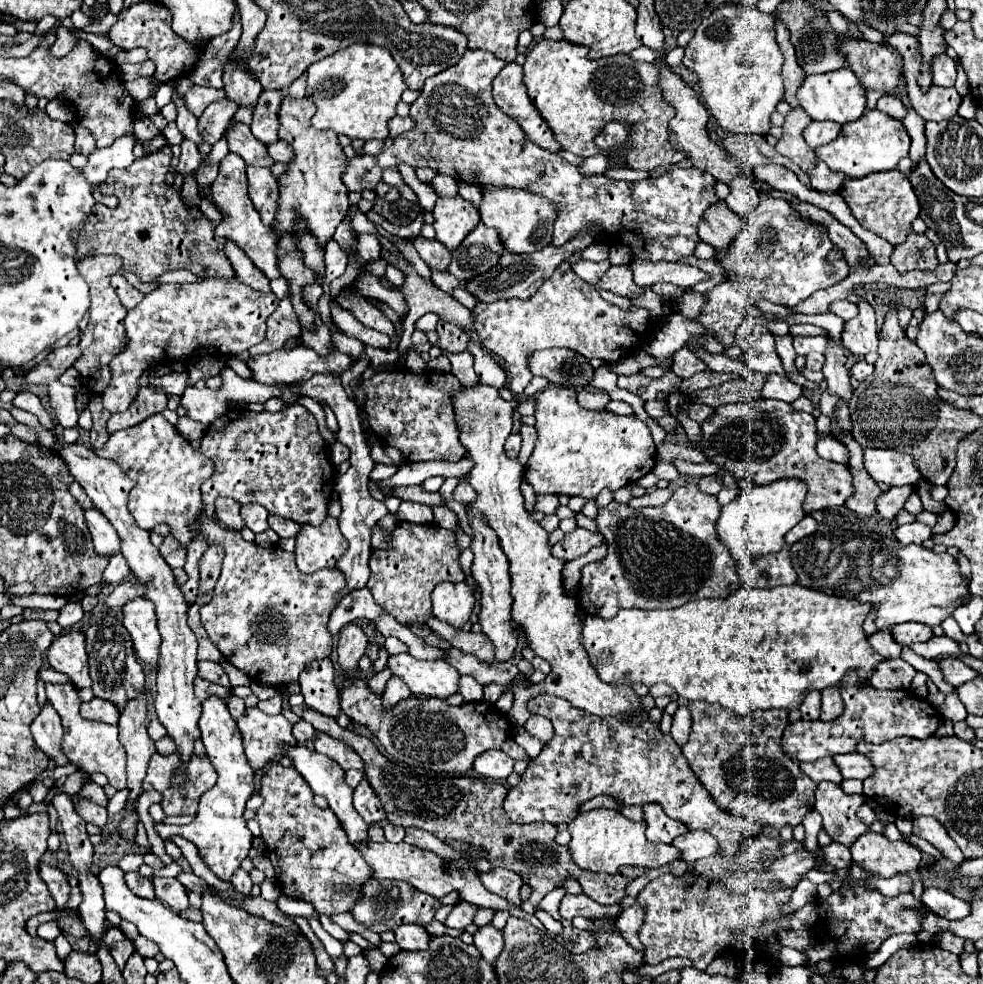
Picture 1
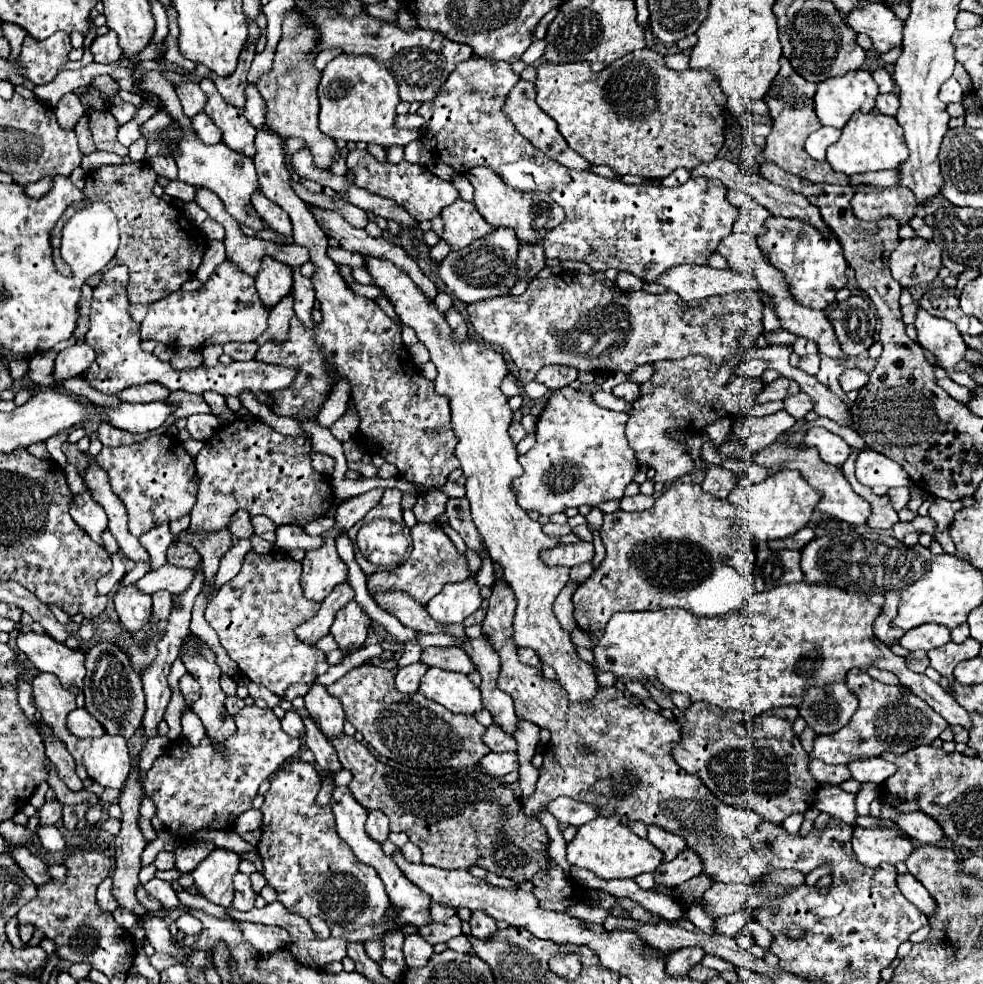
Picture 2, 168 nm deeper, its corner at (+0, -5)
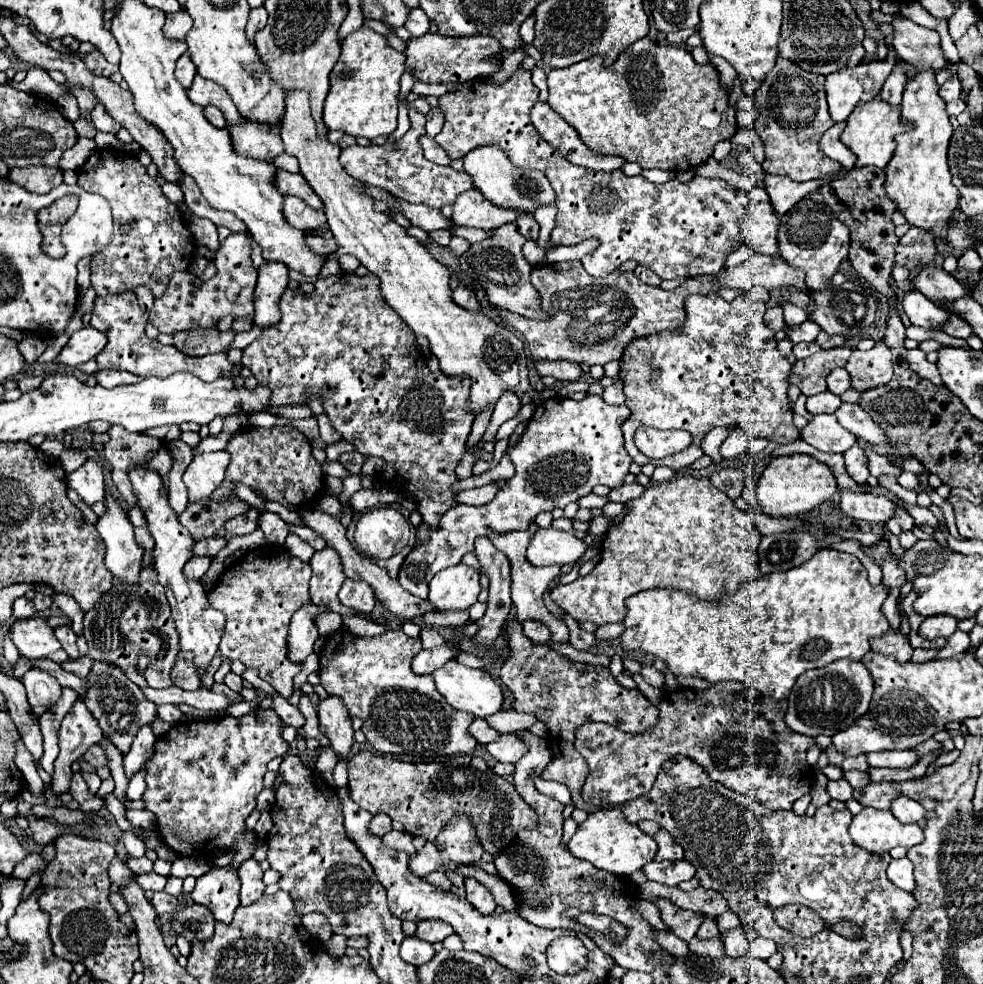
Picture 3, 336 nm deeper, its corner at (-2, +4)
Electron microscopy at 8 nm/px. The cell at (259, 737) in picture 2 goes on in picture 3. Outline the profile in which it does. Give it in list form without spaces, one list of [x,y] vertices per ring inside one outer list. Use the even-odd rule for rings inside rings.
[[[257,709],[249,715],[243,715],[241,719],[227,715],[219,721],[187,719],[173,725],[165,735],[157,737],[155,755],[147,763],[145,773],[147,789],[141,799],[145,809],[157,817],[157,833],[163,843],[183,857],[199,857],[203,851],[213,849],[223,849],[227,853],[231,851],[233,859],[229,867],[235,871],[243,861],[251,859],[257,849],[257,835],[245,827],[245,819],[255,809],[257,795],[263,791],[263,775],[267,773],[267,763],[279,755],[287,755],[289,745],[283,741],[281,733],[283,725],[279,723],[279,717],[269,709]]]

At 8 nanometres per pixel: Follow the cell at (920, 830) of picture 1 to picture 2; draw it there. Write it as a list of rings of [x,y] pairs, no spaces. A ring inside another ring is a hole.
[[[887,806],[887,808],[881,808],[881,818],[895,820],[913,840],[921,844],[939,844],[943,840],[941,826],[933,818],[921,814],[919,810],[911,814],[899,814],[895,808]]]

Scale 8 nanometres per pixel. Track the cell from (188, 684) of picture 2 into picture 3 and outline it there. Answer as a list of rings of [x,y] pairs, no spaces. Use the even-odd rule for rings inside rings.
[[[179,651],[177,661],[171,669],[171,679],[177,687],[185,689],[185,691],[197,691],[201,687],[201,679],[199,679],[199,671],[193,663],[191,651]]]

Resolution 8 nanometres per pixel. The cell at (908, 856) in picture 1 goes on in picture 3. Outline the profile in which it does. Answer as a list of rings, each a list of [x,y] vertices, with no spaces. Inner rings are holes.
[[[865,807],[861,813],[857,813],[853,817],[853,823],[849,827],[851,831],[851,837],[853,841],[871,851],[871,853],[885,853],[885,851],[891,851],[893,847],[897,845],[903,845],[903,847],[913,847],[913,845],[919,845],[923,841],[923,831],[917,823],[901,823],[899,819],[895,819],[895,815],[887,809],[887,811],[881,811],[881,809],[869,809]]]

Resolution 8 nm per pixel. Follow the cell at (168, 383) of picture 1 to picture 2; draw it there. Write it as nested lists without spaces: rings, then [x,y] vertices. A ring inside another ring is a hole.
[[[147,382],[147,384],[139,384],[139,386],[129,386],[129,388],[125,388],[125,392],[117,394],[117,396],[129,404],[149,404],[149,402],[163,402],[169,398],[169,394],[171,394],[171,390],[161,386],[159,382]]]

